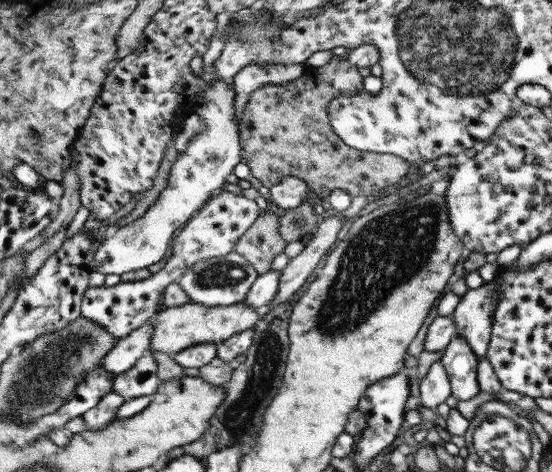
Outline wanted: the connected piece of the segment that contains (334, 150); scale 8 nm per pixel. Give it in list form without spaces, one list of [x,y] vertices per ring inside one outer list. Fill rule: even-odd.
[[[334,56],[333,59],[327,65],[313,68],[309,67],[303,77],[293,80],[291,82],[286,82],[283,84],[267,84],[253,92],[249,104],[246,105],[243,115],[243,123],[241,123],[241,132],[243,132],[243,163],[247,163],[251,168],[252,175],[260,179],[265,186],[269,189],[277,184],[281,184],[283,179],[287,177],[301,177],[311,185],[311,188],[317,192],[317,194],[322,198],[328,200],[332,197],[337,197],[340,193],[345,193],[348,197],[354,196],[369,196],[378,195],[383,191],[383,188],[389,188],[389,186],[398,186],[406,182],[406,176],[411,172],[411,162],[402,156],[397,156],[393,154],[383,154],[379,152],[369,152],[367,150],[359,150],[358,148],[353,148],[350,144],[343,140],[342,136],[339,136],[337,130],[335,130],[333,125],[333,120],[331,120],[331,112],[329,112],[329,107],[335,99],[346,97],[347,95],[362,96],[366,94],[366,77],[361,74],[359,66],[355,66],[349,58],[343,60],[340,57]]]

